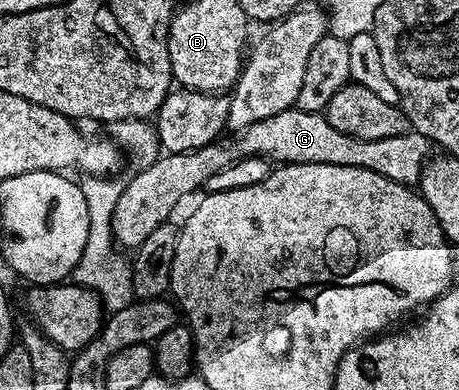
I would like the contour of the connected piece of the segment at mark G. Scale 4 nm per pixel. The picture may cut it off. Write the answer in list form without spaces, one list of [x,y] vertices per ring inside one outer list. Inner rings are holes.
[[[289,107],[281,114],[273,114],[273,118],[265,118],[261,122],[253,122],[253,126],[243,128],[234,133],[231,148],[236,157],[262,156],[264,160],[284,164],[332,164],[333,166],[357,166],[365,170],[373,170],[385,178],[398,184],[418,185],[419,176],[423,173],[423,165],[432,155],[433,148],[426,136],[420,132],[409,130],[405,134],[397,134],[393,138],[377,138],[376,140],[358,140],[349,134],[341,134],[341,130],[333,130],[329,126],[326,115],[318,112],[302,112],[297,107]]]

